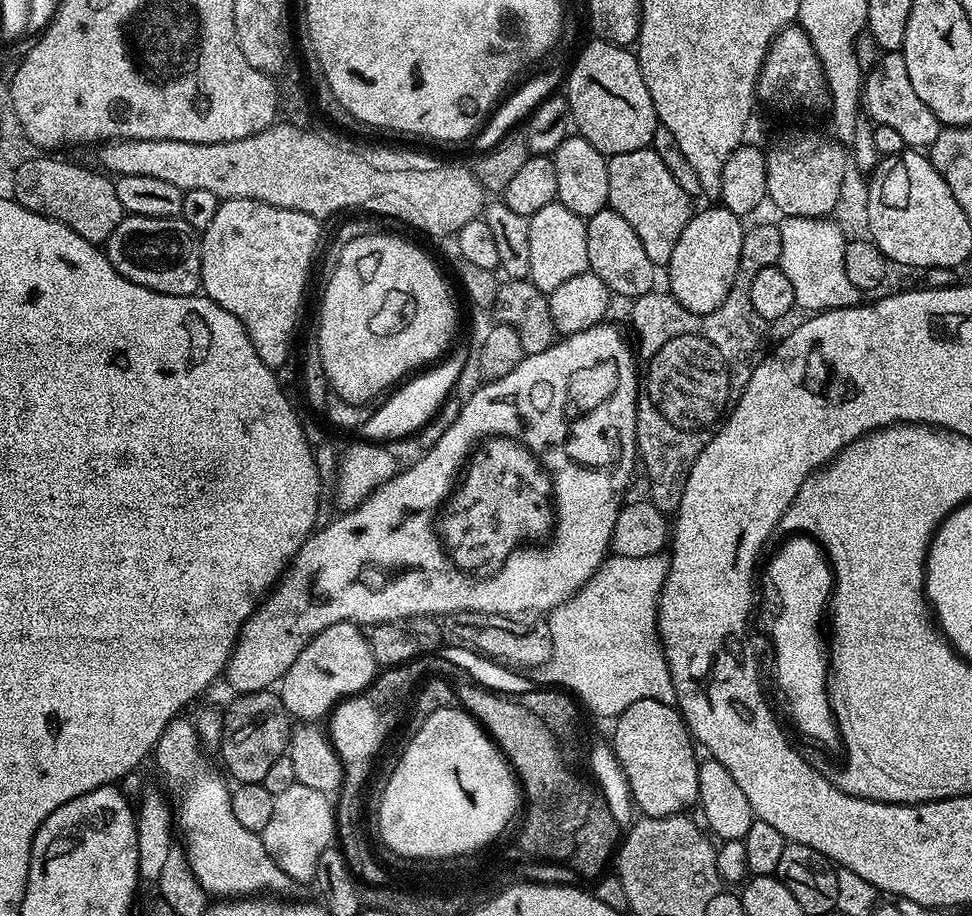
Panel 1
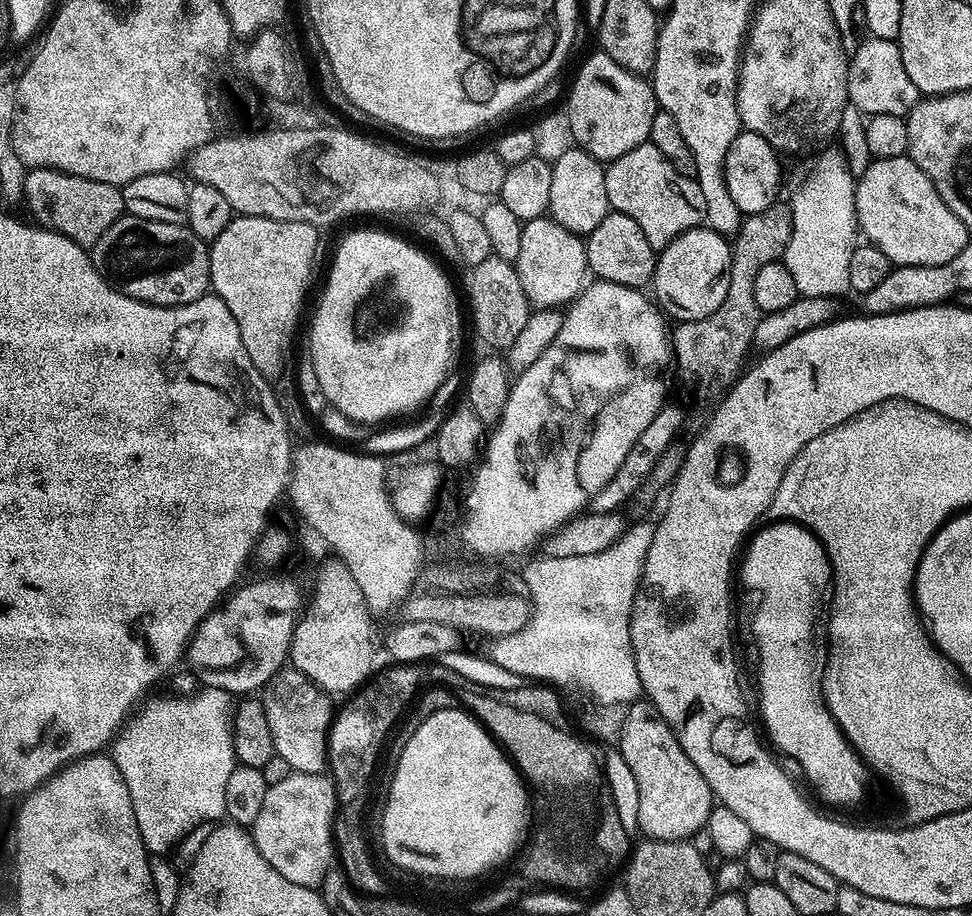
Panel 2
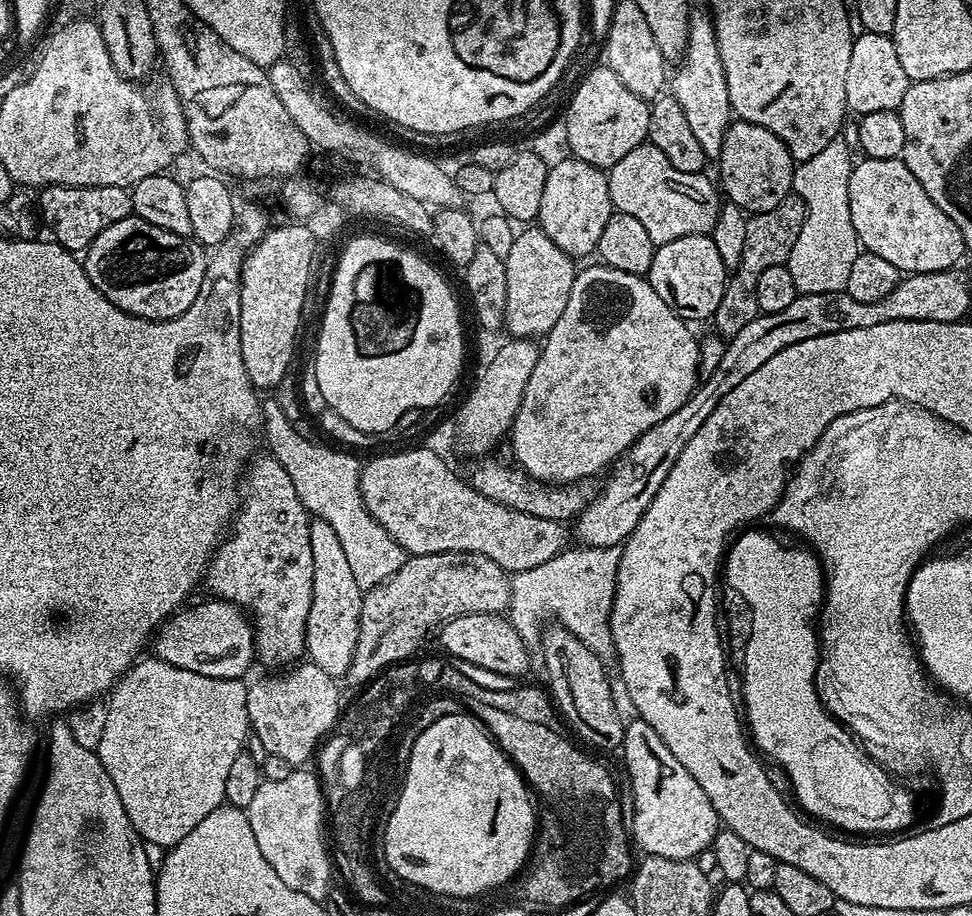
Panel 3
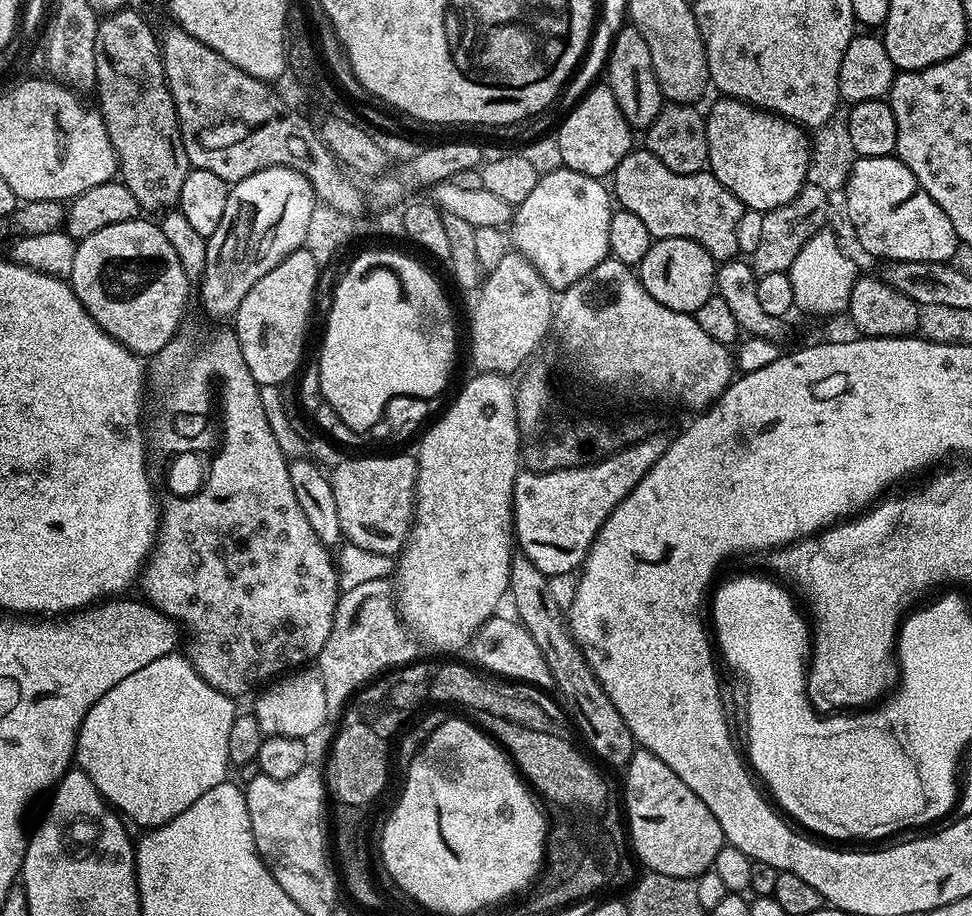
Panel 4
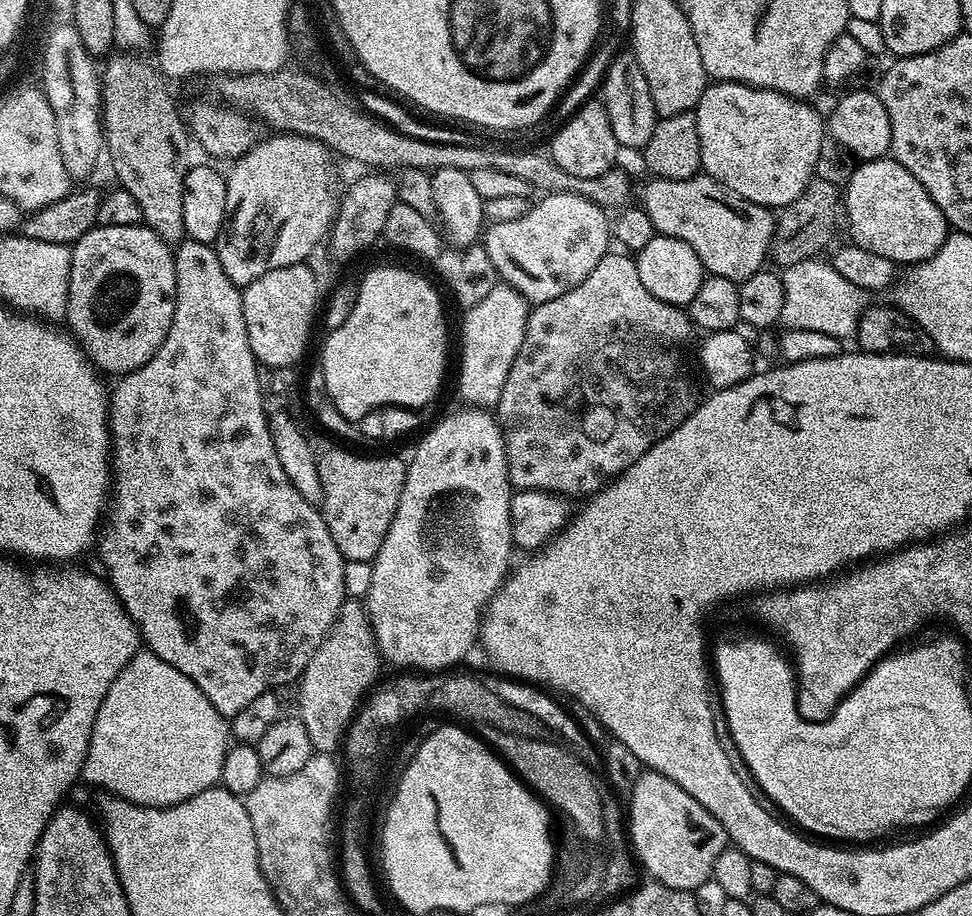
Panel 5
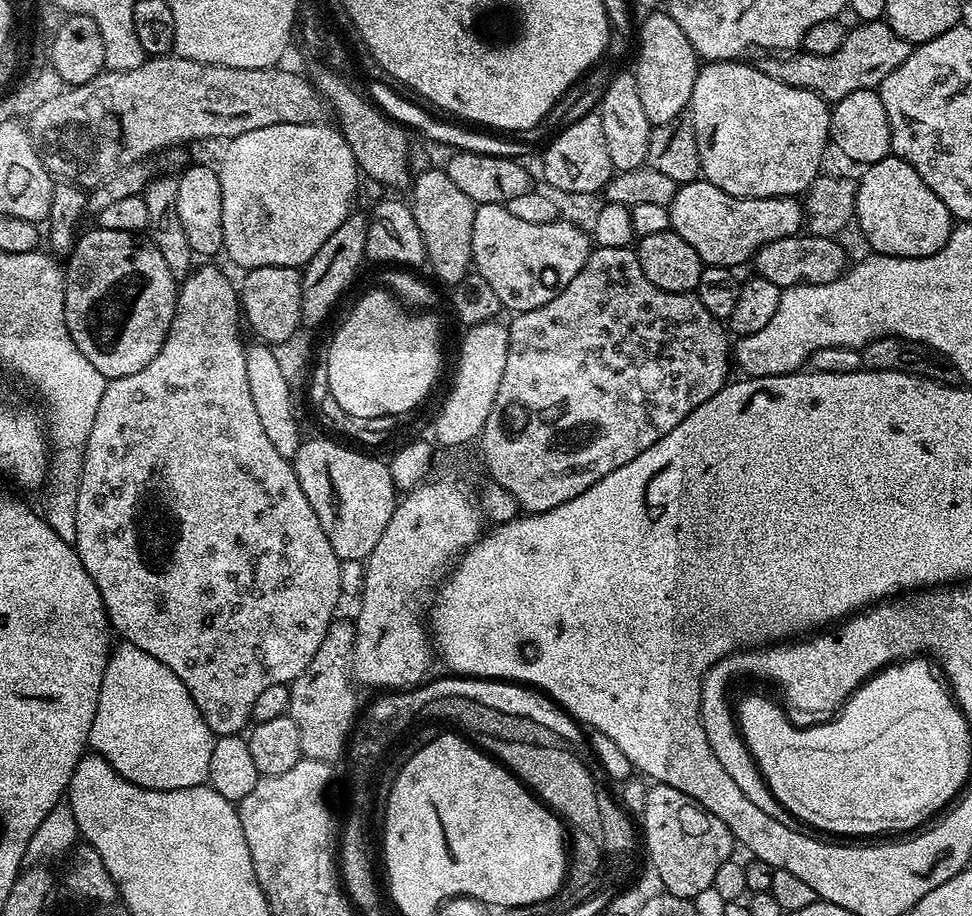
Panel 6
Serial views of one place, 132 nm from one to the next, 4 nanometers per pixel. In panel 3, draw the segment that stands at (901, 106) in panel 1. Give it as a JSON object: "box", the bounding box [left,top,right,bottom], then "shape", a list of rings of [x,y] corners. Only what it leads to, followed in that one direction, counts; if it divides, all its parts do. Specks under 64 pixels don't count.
{"box":[846,31,909,116],"shape":[[[861,31],[853,39],[850,67],[846,70],[846,102],[849,113],[865,116],[874,114],[874,110],[895,112],[902,106],[902,98],[906,98],[909,83],[891,36]]]}

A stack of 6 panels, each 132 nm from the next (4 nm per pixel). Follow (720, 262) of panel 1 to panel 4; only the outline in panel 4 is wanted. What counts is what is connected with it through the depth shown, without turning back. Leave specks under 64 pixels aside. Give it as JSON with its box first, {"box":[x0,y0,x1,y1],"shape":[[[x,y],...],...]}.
{"box":[638,238,717,314],"shape":[[[690,238],[653,239],[646,258],[638,265],[638,275],[642,286],[662,306],[694,314],[716,291],[717,261],[698,242]]]}

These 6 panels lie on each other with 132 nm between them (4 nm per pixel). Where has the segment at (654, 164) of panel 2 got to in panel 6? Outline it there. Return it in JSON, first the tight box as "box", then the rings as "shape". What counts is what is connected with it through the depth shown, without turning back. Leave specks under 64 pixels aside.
{"box":[667,178,806,266],"shape":[[[703,178],[679,185],[667,210],[672,223],[671,231],[690,246],[694,246],[694,250],[705,265],[735,266],[734,264],[740,264],[743,260],[751,261],[759,248],[778,238],[797,235],[806,224],[804,205],[795,196],[731,196],[726,194],[726,190],[714,186]]]}

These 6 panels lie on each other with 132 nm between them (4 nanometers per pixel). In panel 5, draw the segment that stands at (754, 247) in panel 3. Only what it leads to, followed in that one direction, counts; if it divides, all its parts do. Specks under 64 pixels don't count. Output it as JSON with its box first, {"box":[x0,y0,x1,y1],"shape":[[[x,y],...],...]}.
{"box":[771,178,842,269],"shape":[[[813,178],[806,190],[794,198],[794,202],[779,209],[776,229],[772,235],[771,259],[776,259],[781,269],[786,269],[801,264],[803,260],[819,257],[820,251],[832,240],[832,231],[836,228],[836,208],[838,212],[841,204],[842,196],[837,185]]]}

